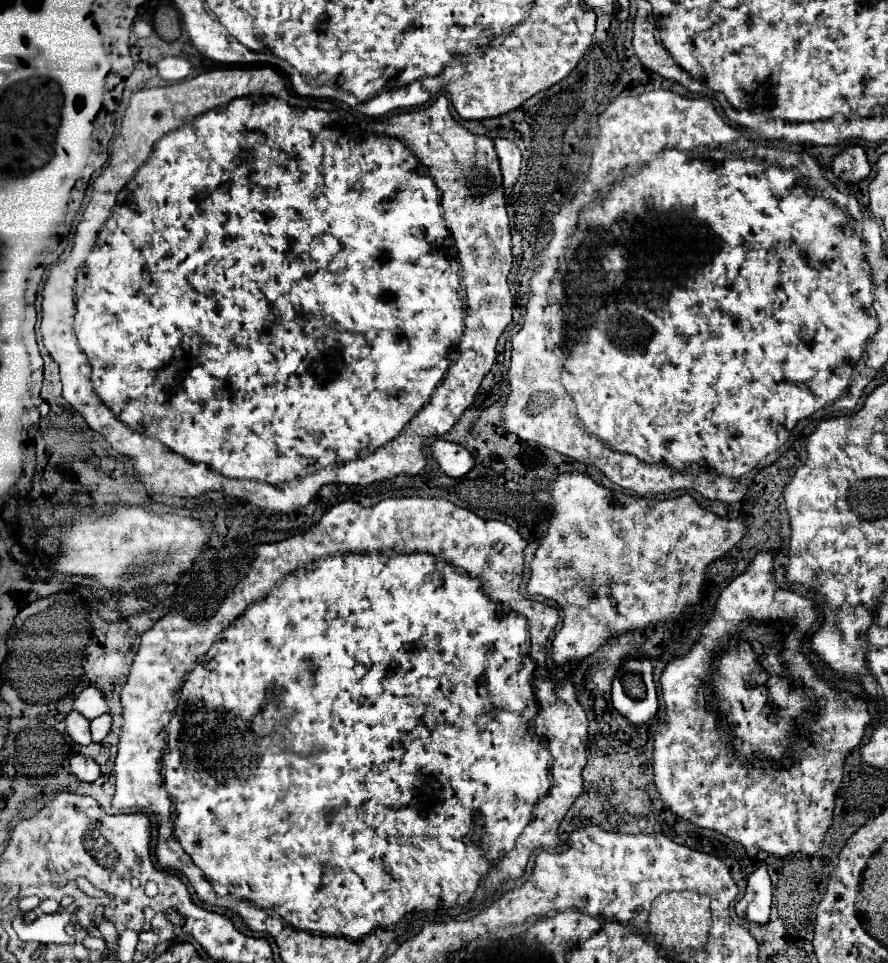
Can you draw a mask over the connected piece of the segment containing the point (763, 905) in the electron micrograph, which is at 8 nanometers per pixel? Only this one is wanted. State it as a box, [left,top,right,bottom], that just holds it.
[736,862,772,922]

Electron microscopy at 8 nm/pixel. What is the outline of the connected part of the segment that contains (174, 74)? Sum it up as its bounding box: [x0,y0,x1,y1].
[156,56,192,80]

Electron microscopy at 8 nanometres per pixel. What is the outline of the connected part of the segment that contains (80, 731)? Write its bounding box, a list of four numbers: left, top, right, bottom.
[66,712,92,744]

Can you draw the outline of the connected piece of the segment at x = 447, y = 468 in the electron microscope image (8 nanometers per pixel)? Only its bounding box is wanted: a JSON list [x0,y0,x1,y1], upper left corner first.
[430,440,474,478]

